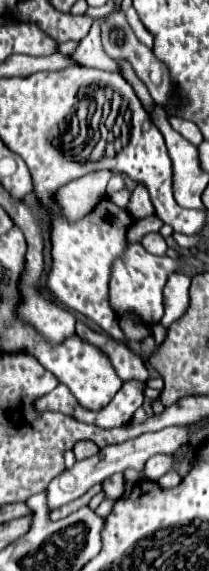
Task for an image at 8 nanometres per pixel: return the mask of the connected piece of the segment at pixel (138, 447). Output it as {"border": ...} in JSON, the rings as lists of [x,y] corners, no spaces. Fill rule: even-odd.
{"border":[[[164,427],[160,431],[154,433],[144,433],[136,439],[130,439],[126,443],[118,443],[118,445],[108,445],[104,449],[100,449],[96,455],[78,461],[72,469],[66,469],[64,473],[60,473],[46,489],[46,505],[48,511],[54,511],[66,503],[70,503],[72,499],[84,495],[94,483],[100,483],[104,479],[108,479],[110,475],[114,475],[114,471],[122,471],[122,469],[136,469],[138,473],[138,481],[146,479],[144,475],[144,465],[146,461],[156,455],[156,453],[176,453],[180,447],[190,443],[190,427]]]}

